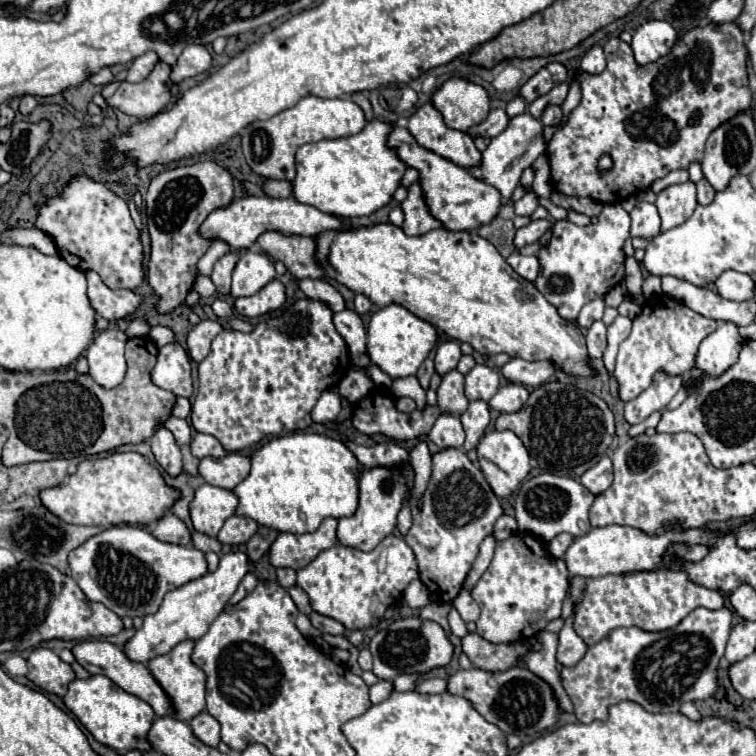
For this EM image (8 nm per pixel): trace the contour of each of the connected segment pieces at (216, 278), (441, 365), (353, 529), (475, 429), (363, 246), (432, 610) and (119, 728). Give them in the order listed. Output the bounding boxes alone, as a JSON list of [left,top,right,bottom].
[[210,252,238,294],[434,340,462,376],[338,464,414,550],[460,400,490,450],[316,224,594,376],[420,604,452,636],[64,676,156,752]]

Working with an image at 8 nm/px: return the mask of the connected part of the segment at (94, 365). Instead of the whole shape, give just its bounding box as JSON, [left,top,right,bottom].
[84,328,128,388]

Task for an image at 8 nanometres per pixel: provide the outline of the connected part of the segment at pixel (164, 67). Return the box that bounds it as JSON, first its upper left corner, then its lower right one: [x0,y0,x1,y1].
[106,62,172,118]

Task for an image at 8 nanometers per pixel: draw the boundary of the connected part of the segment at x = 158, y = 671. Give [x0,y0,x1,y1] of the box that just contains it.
[148,640,206,722]

